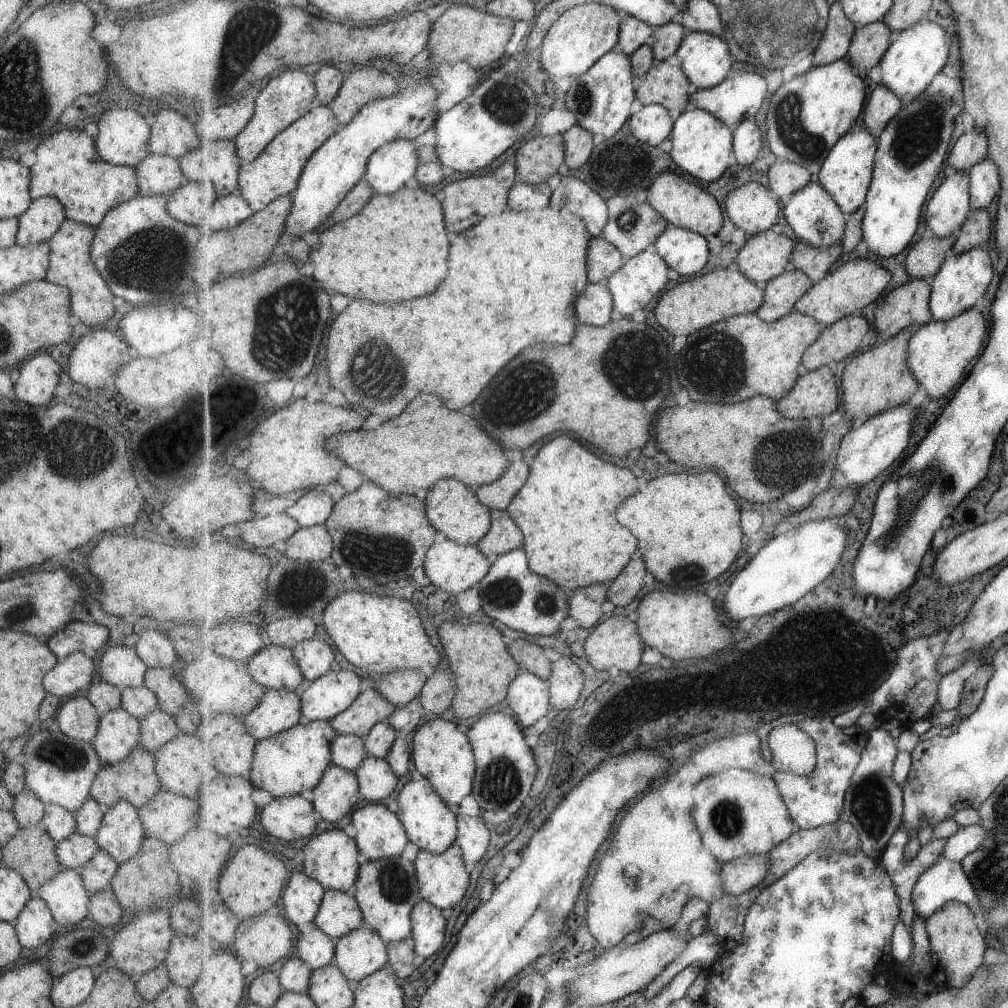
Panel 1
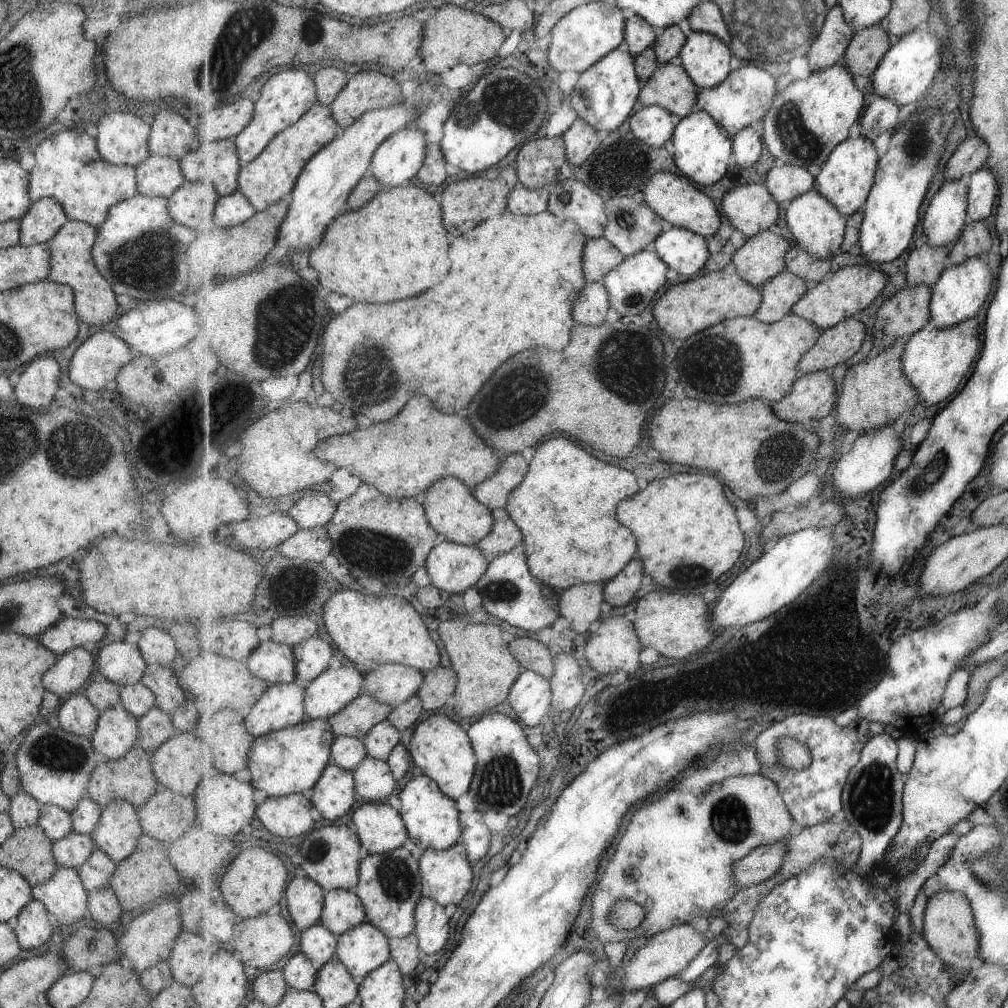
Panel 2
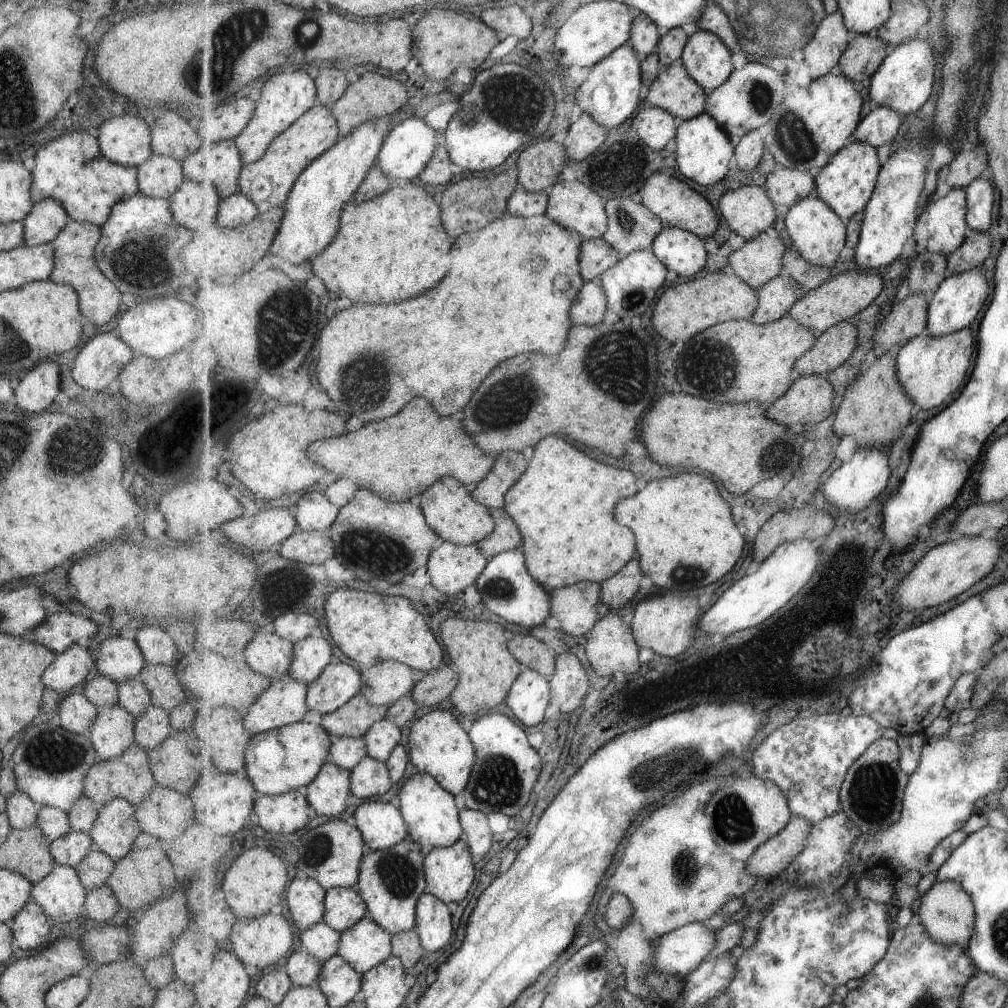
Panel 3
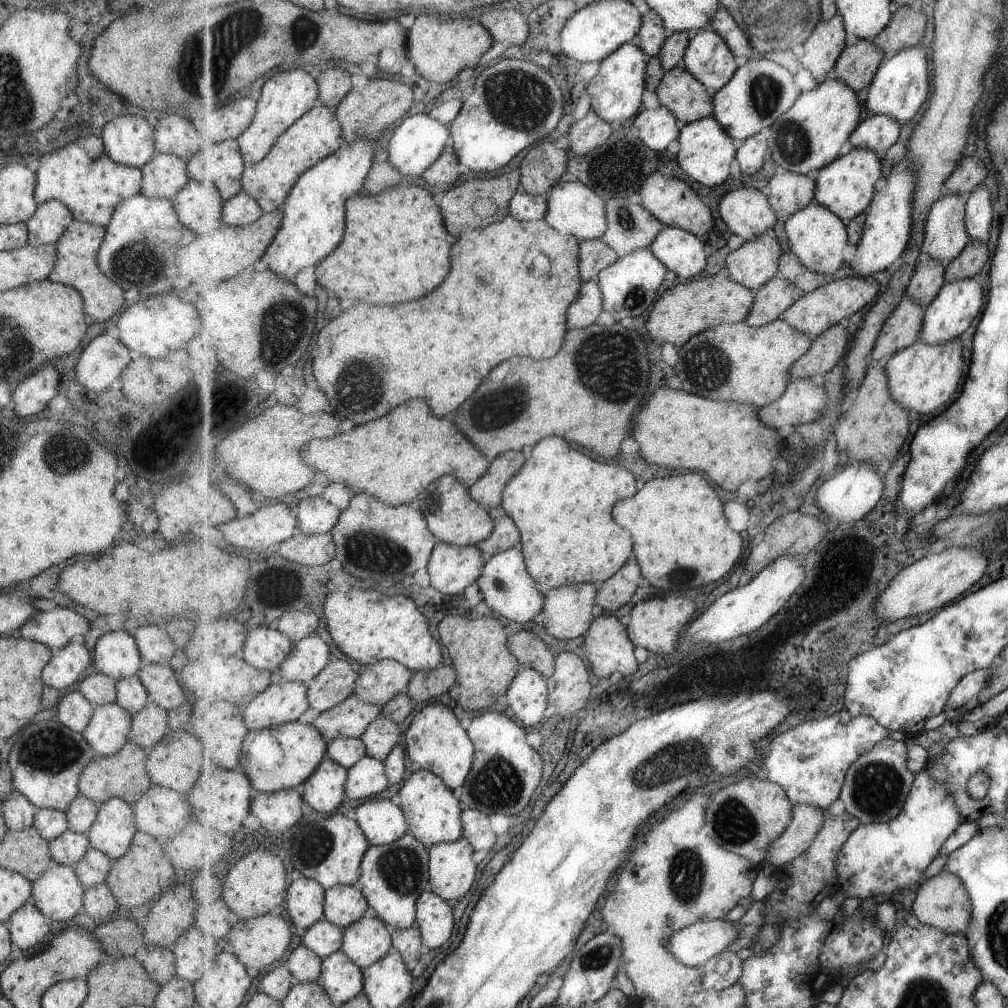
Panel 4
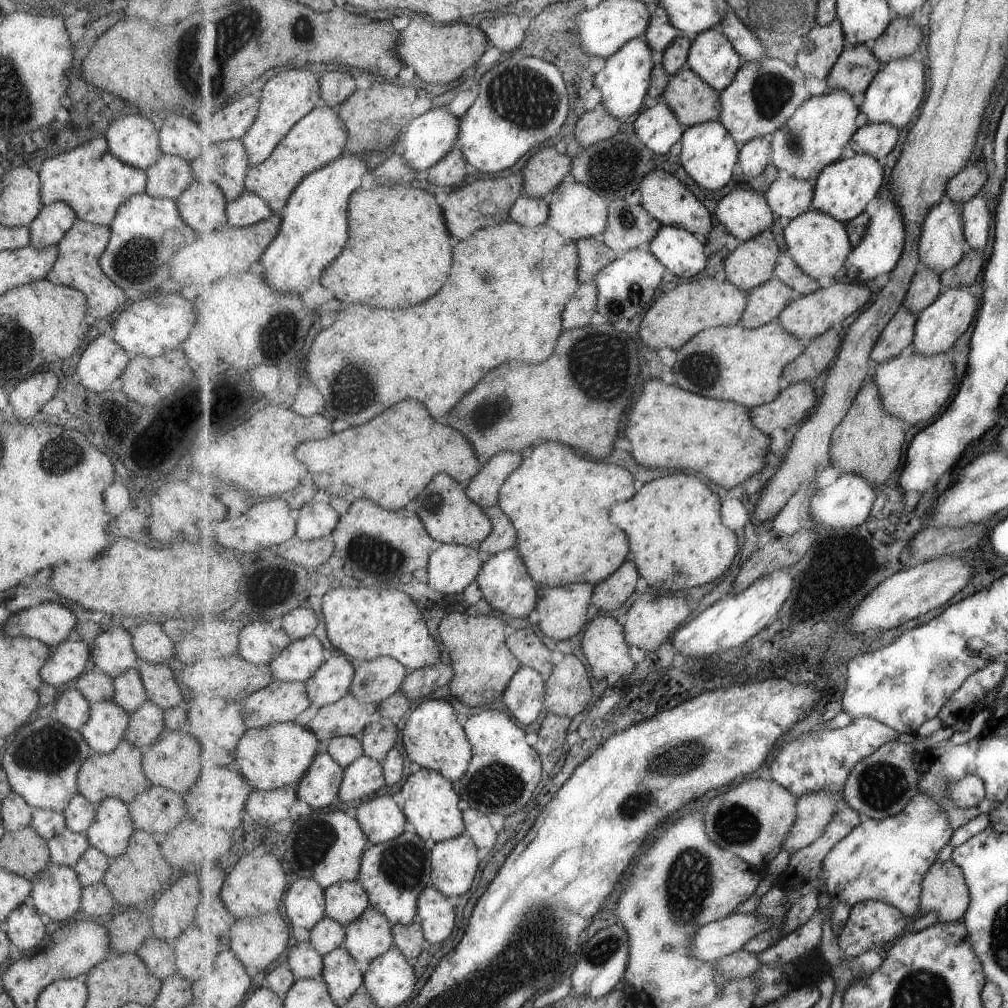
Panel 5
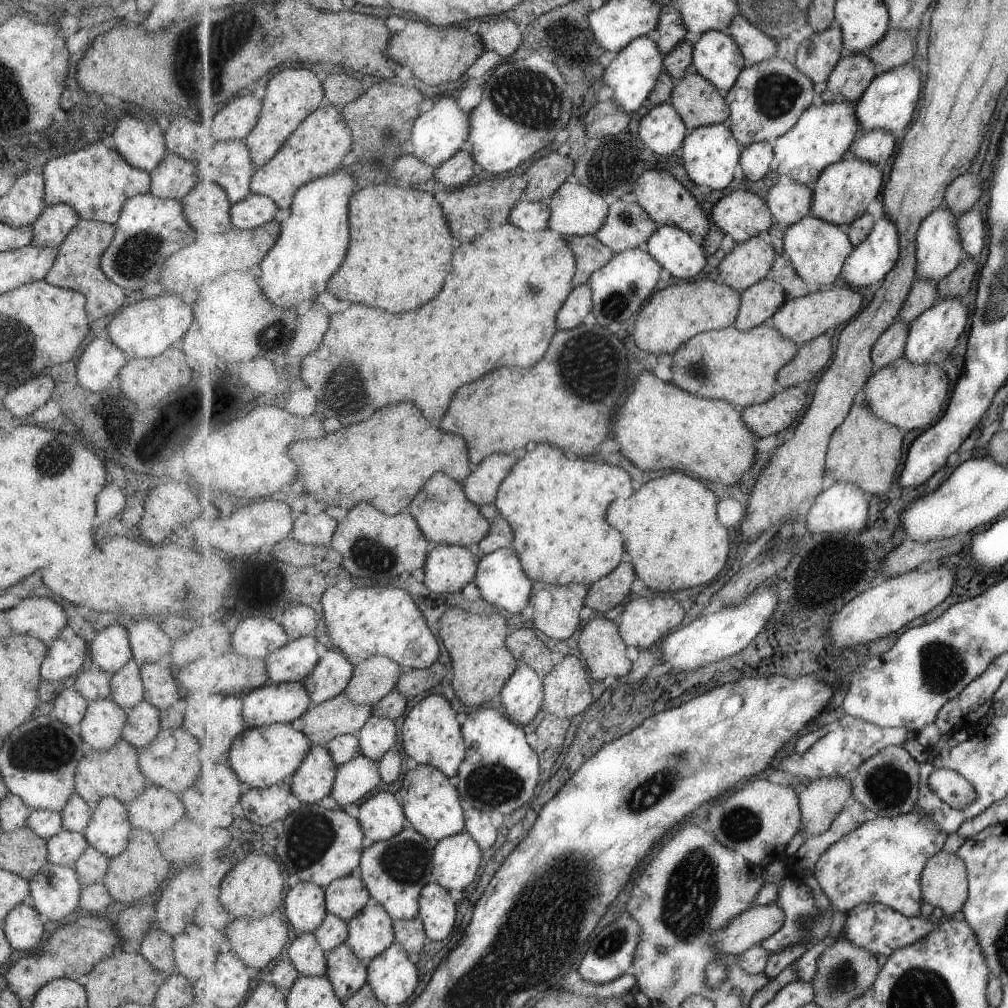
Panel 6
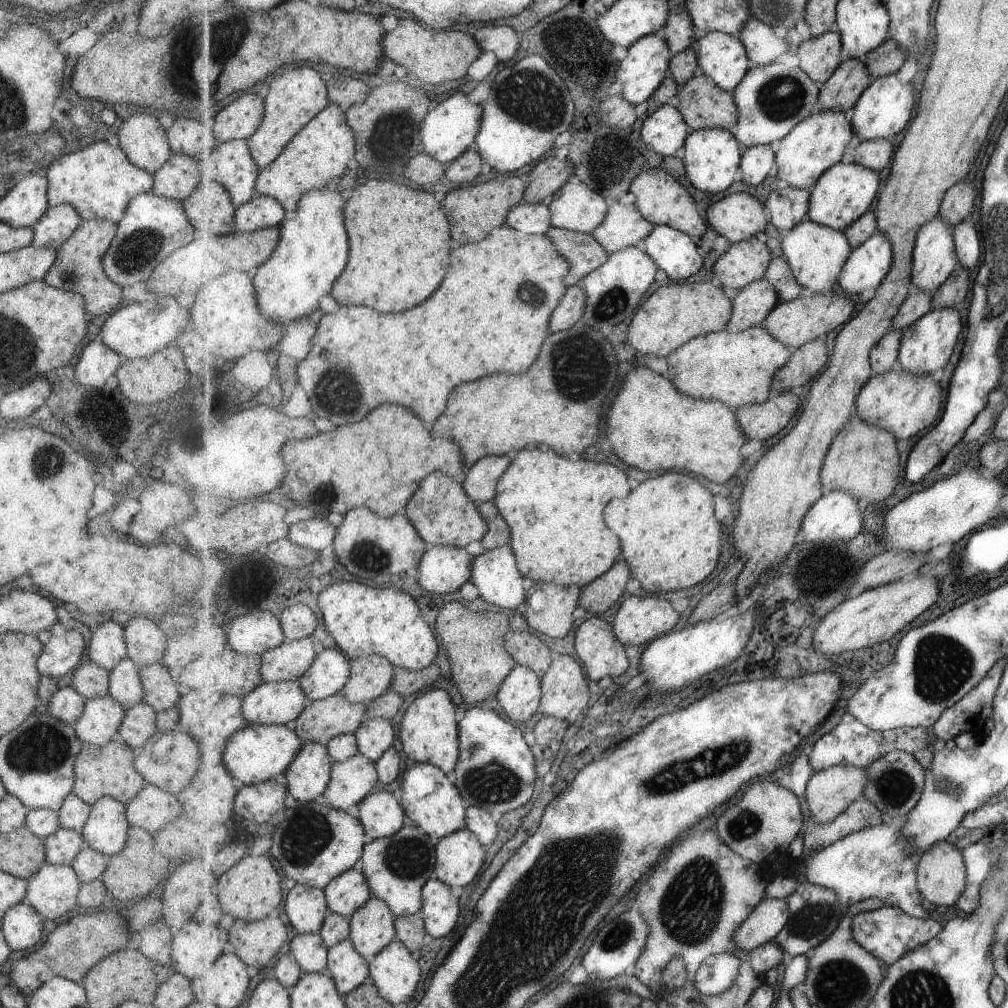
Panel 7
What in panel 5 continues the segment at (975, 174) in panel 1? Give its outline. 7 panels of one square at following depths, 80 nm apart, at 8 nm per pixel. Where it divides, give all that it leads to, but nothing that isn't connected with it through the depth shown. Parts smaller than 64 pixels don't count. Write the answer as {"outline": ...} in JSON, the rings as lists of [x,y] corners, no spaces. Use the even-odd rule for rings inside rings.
{"outline":[[[977,195],[963,206],[963,220],[965,232],[970,248],[981,253],[989,244],[989,232],[991,232],[991,212],[987,208],[987,200]]]}

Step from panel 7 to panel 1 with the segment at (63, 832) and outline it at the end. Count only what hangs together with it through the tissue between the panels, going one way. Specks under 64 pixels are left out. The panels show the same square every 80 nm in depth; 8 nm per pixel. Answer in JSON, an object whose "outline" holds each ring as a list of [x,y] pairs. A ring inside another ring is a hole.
{"outline":[[[73,831],[56,843],[54,851],[58,864],[63,869],[78,869],[98,851],[94,837]]]}

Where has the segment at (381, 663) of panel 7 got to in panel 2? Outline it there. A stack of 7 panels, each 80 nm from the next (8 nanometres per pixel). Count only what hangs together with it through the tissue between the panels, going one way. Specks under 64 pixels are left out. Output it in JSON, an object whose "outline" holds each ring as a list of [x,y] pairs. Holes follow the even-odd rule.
{"outline":[[[387,663],[364,675],[363,692],[395,707],[415,695],[424,678],[425,674],[416,668]]]}

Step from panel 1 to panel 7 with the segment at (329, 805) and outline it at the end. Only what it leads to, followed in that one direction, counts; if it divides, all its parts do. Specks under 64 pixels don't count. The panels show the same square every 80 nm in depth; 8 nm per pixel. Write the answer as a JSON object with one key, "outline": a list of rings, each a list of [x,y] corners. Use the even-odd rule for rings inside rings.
{"outline":[[[305,743],[287,774],[282,777],[287,789],[298,802],[305,804],[327,792],[331,784],[334,761],[325,745]]]}

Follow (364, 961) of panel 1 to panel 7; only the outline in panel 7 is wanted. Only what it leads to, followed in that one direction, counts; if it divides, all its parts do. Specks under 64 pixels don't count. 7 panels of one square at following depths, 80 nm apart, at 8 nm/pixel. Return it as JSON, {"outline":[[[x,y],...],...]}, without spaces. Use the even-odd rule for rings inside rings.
{"outline":[[[372,897],[350,918],[350,940],[368,961],[397,940],[396,917],[386,902]]]}

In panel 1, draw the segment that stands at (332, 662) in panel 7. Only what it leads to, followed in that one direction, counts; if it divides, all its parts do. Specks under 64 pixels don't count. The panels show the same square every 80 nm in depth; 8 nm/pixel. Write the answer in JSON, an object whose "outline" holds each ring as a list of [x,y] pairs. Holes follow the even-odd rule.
{"outline":[[[330,670],[302,692],[305,721],[330,721],[361,695],[361,678],[351,670]]]}

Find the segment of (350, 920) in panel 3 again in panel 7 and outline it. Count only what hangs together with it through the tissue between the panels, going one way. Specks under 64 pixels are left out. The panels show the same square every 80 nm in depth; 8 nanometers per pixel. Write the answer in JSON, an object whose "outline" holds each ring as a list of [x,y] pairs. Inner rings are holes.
{"outline":[[[360,866],[331,880],[324,892],[330,911],[347,918],[355,915],[373,897]]]}

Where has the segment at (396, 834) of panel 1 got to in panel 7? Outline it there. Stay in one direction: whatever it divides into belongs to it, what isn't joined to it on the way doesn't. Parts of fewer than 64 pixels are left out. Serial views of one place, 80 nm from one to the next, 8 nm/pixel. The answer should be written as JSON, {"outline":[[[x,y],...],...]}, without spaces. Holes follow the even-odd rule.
{"outline":[[[373,792],[358,805],[358,810],[358,820],[373,841],[395,836],[405,827],[406,810],[392,792]]]}

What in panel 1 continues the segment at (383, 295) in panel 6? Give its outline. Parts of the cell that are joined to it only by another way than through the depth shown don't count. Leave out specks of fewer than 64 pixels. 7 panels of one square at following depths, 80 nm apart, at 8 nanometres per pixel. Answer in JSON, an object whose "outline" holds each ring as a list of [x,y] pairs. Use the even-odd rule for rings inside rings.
{"outline":[[[403,187],[388,195],[375,195],[355,216],[337,221],[311,241],[309,260],[314,263],[313,278],[330,294],[340,292],[353,300],[377,304],[405,302],[425,294],[433,294],[447,278],[449,238],[445,228],[444,206],[433,194],[418,188]]]}

